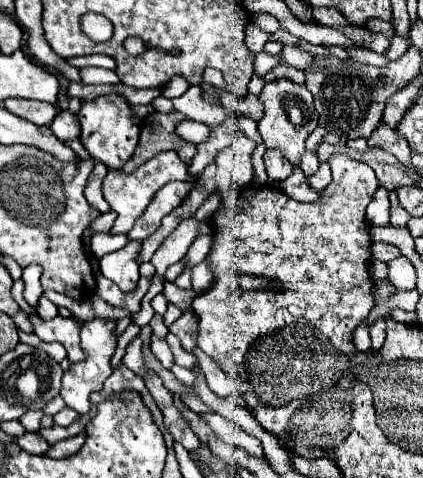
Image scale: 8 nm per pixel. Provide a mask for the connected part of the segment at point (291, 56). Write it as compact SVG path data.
M285 45L283 51L279 55L275 55L275 63L279 63L279 61L283 61L291 67L297 67L297 69L307 69L307 65L313 63L313 57L299 47L287 47Z

